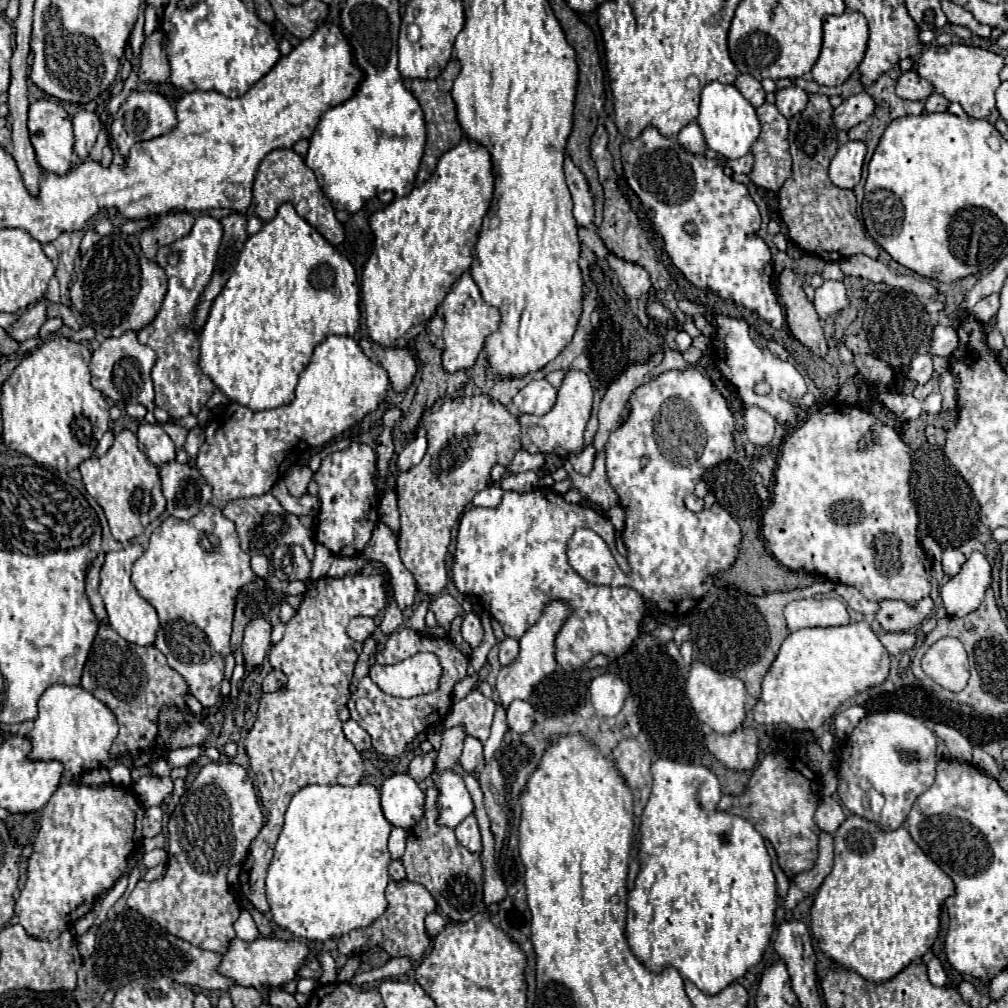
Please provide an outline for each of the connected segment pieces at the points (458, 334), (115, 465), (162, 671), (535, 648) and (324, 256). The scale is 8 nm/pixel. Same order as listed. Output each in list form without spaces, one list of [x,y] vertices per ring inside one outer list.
[[[464,272],[454,282],[454,286],[450,288],[450,292],[446,294],[446,298],[442,302],[442,310],[444,310],[444,344],[446,344],[444,354],[442,354],[442,366],[448,372],[468,370],[474,366],[478,354],[482,352],[486,336],[498,328],[500,310],[498,308],[494,310],[490,304],[484,302],[470,272]]]
[[[130,430],[116,434],[112,448],[100,458],[88,458],[80,464],[82,482],[90,496],[102,506],[112,536],[126,544],[140,536],[144,528],[164,512],[164,494],[160,488],[160,474],[154,464],[148,462],[146,454],[138,448],[138,438]]]
[[[100,626],[90,650],[90,658],[84,666],[80,686],[106,704],[120,724],[120,732],[110,752],[112,758],[152,748],[152,740],[156,740],[158,732],[156,720],[160,708],[186,708],[184,698],[188,696],[186,680],[168,666],[164,654],[156,646],[128,646],[128,642],[120,638],[110,626]]]
[[[554,600],[546,606],[542,618],[520,638],[520,654],[516,658],[516,662],[512,662],[510,666],[504,666],[496,678],[496,694],[498,694],[498,704],[508,710],[508,704],[512,704],[512,700],[528,700],[534,686],[548,674],[554,672],[556,668],[556,658],[554,658],[554,636],[560,630],[562,622],[568,618],[570,608],[562,602],[562,600]]]
[[[282,204],[276,218],[272,218],[270,222],[266,222],[262,226],[262,230],[254,236],[250,236],[244,244],[244,250],[240,254],[240,260],[232,272],[232,276],[228,278],[226,286],[222,288],[222,292],[216,296],[216,300],[212,302],[212,308],[210,308],[210,314],[208,314],[208,320],[206,324],[202,326],[202,332],[200,332],[200,368],[202,372],[216,384],[216,388],[226,394],[232,402],[238,402],[250,410],[272,410],[272,408],[280,408],[280,406],[286,406],[294,400],[294,390],[296,390],[296,384],[298,384],[298,378],[300,378],[300,372],[308,366],[310,358],[312,358],[312,350],[322,342],[326,340],[328,336],[332,334],[338,334],[338,336],[354,336],[354,332],[358,330],[360,326],[360,288],[358,282],[356,282],[356,272],[352,268],[352,264],[348,262],[348,258],[344,256],[342,260],[342,254],[338,250],[334,250],[322,236],[318,230],[314,230],[304,218],[300,218],[294,210],[292,204]]]

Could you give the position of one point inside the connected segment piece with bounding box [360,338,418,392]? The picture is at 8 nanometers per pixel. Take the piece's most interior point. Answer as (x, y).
(401, 368)

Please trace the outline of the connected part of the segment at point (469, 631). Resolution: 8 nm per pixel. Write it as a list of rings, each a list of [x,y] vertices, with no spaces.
[[[474,612],[466,614],[464,620],[462,620],[462,638],[464,638],[472,648],[476,648],[476,646],[482,642],[482,638],[484,638],[482,622],[480,622],[480,618],[478,618]]]

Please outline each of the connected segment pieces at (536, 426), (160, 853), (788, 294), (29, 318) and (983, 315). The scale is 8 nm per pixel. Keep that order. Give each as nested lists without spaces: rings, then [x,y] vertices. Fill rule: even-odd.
[[[568,368],[562,380],[562,386],[558,388],[558,398],[554,408],[544,414],[544,416],[530,416],[522,414],[520,424],[522,424],[522,448],[536,454],[558,454],[558,456],[570,456],[582,450],[584,440],[584,428],[592,412],[592,384],[586,372],[578,368]]]
[[[156,848],[156,850],[148,852],[148,854],[144,854],[142,864],[144,864],[146,868],[154,868],[156,864],[160,864],[160,862],[162,862],[162,860],[166,860],[166,858],[168,858],[168,852],[166,852],[164,848]]]
[[[782,270],[778,278],[778,296],[786,310],[790,332],[816,356],[826,356],[828,342],[822,330],[822,322],[792,270]]]
[[[44,292],[44,296],[34,306],[28,306],[28,310],[6,330],[18,342],[24,342],[24,340],[28,340],[28,338],[38,334],[40,326],[46,322],[46,312],[48,312],[48,298],[46,298],[46,292]]]
[[[990,294],[974,306],[974,318],[980,322],[988,322],[996,312],[998,312],[998,294]]]

